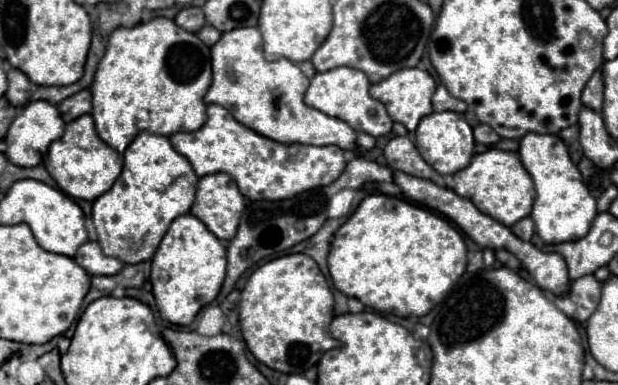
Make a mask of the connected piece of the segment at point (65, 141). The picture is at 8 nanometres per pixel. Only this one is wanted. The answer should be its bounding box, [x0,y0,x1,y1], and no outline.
[43,115,122,201]

